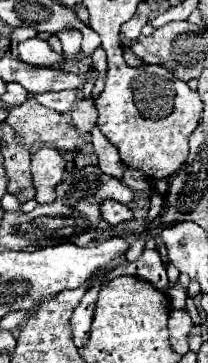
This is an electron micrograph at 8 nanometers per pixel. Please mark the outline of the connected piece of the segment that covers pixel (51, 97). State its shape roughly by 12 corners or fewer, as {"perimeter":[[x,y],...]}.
{"perimeter":[[76,91],[28,93],[50,109],[64,113],[64,101],[76,101]]}

